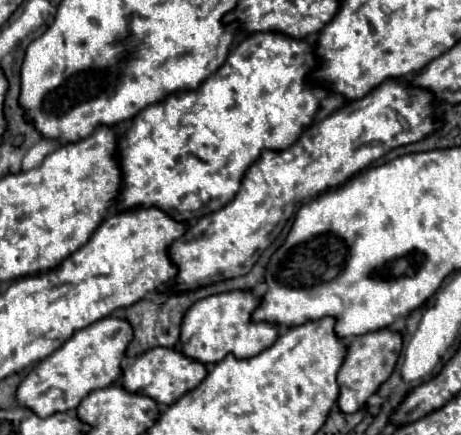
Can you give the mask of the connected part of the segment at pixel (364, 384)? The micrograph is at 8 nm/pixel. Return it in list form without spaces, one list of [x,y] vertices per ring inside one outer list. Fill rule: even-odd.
[[[381,329],[373,333],[365,333],[359,337],[353,337],[347,345],[347,355],[343,359],[343,365],[337,373],[337,385],[339,385],[339,399],[337,405],[343,413],[355,413],[359,411],[365,401],[379,389],[383,381],[391,375],[397,359],[401,353],[401,335]]]

